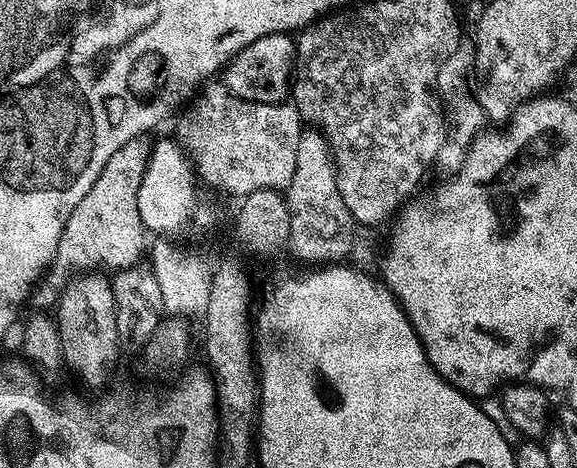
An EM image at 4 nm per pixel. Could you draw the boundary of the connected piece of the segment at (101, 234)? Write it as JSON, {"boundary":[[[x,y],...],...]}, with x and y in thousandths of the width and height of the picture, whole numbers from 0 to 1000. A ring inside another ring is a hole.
{"boundary":[[[253,291],[224,297],[224,306],[217,306],[217,314],[201,323],[189,338],[189,348],[175,357],[175,374],[168,374],[168,391],[154,400],[147,425],[127,442],[127,459],[120,459],[113,494],[106,494],[106,519],[99,519],[95,556],[59,620],[57,643],[64,650],[94,654],[104,626],[132,588],[185,579],[179,575],[222,575],[250,556],[258,532],[258,494],[248,483],[237,417],[262,338],[263,303],[255,299]]]}

